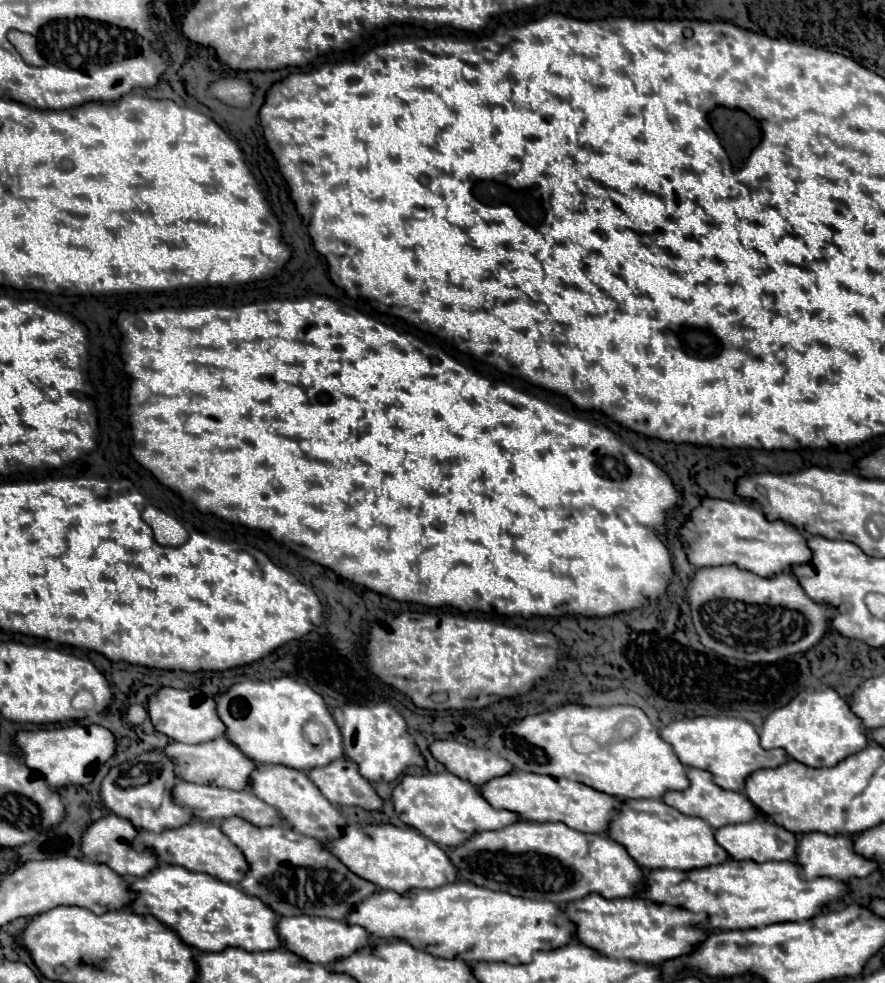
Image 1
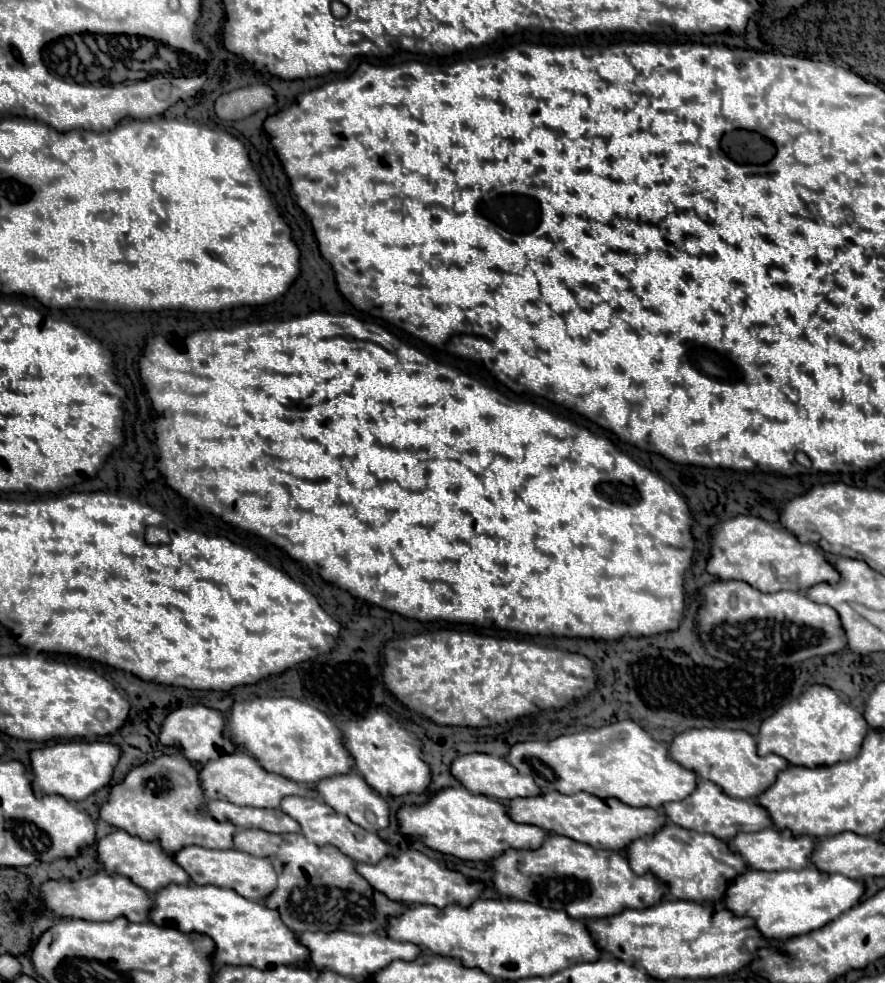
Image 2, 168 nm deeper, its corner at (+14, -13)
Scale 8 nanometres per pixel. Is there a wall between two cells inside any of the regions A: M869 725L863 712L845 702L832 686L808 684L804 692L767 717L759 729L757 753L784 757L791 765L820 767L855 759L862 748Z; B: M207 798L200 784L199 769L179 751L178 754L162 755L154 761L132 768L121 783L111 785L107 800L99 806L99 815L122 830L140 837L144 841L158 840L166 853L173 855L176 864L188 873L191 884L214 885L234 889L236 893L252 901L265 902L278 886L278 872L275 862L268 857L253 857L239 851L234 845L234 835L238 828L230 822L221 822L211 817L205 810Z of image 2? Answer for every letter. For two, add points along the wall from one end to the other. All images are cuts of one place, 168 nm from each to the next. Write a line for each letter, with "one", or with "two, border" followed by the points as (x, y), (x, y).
A: one
B: two, border (235, 848), (206, 848), (191, 845), (181, 848), (173, 855)

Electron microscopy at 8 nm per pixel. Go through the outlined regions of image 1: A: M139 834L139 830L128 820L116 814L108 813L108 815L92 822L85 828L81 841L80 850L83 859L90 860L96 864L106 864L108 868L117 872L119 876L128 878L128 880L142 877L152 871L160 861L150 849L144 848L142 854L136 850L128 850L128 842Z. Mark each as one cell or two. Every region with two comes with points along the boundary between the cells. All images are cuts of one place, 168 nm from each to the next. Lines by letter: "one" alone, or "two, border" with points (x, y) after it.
A: one

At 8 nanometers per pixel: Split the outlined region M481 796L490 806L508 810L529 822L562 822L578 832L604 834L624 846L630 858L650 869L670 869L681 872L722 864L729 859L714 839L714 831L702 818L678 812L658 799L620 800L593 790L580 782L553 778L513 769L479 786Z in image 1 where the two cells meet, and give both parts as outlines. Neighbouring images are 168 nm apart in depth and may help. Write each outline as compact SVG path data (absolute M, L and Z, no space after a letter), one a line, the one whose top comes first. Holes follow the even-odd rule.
M515 769L480 785L479 792L490 806L514 812L519 819L538 823L562 822L572 830L593 834L606 833L611 814L618 807L614 797L580 782Z
M661 798L617 799L617 801L618 807L611 814L606 833L612 840L624 846L630 858L634 859L645 871L650 869L670 869L686 872L695 868L722 864L722 862L729 859L728 853L716 843L713 829L702 818L686 816L678 812L676 808L666 805Z

